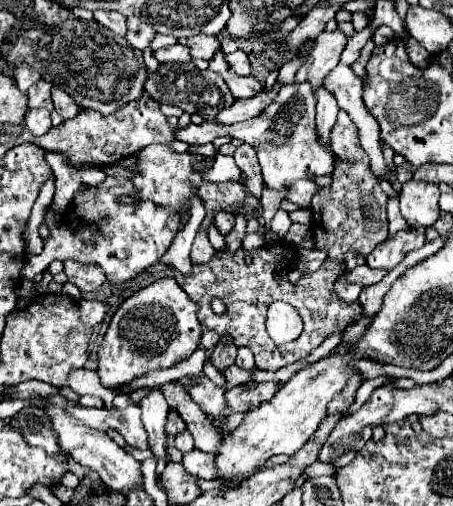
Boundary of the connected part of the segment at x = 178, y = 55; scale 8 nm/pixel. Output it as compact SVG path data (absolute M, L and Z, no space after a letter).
M174 44L170 48L160 48L154 52L154 58L158 62L190 62L190 52L188 46L184 44Z

